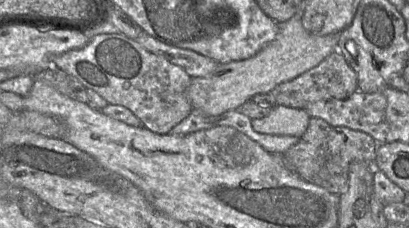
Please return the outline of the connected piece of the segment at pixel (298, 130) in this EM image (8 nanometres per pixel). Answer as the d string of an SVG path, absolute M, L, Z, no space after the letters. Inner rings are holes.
M275 105L266 117L251 120L251 125L257 133L300 138L307 130L310 118L304 109Z

